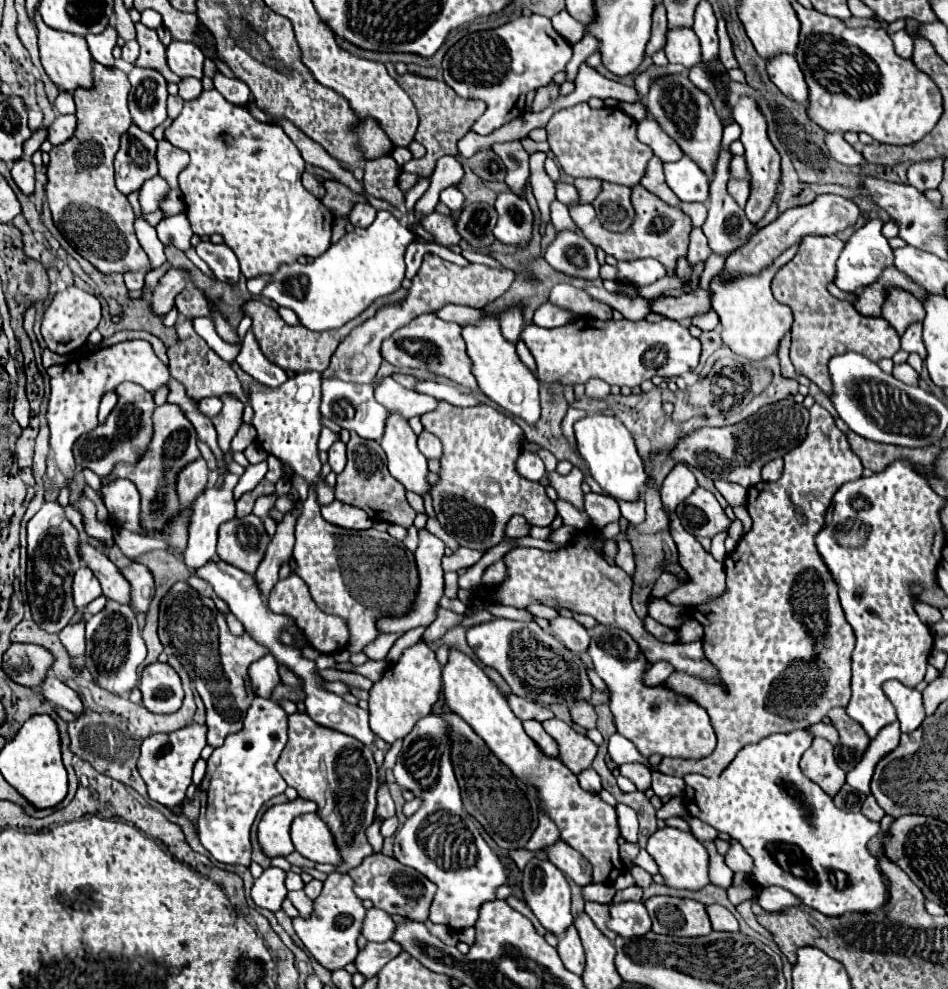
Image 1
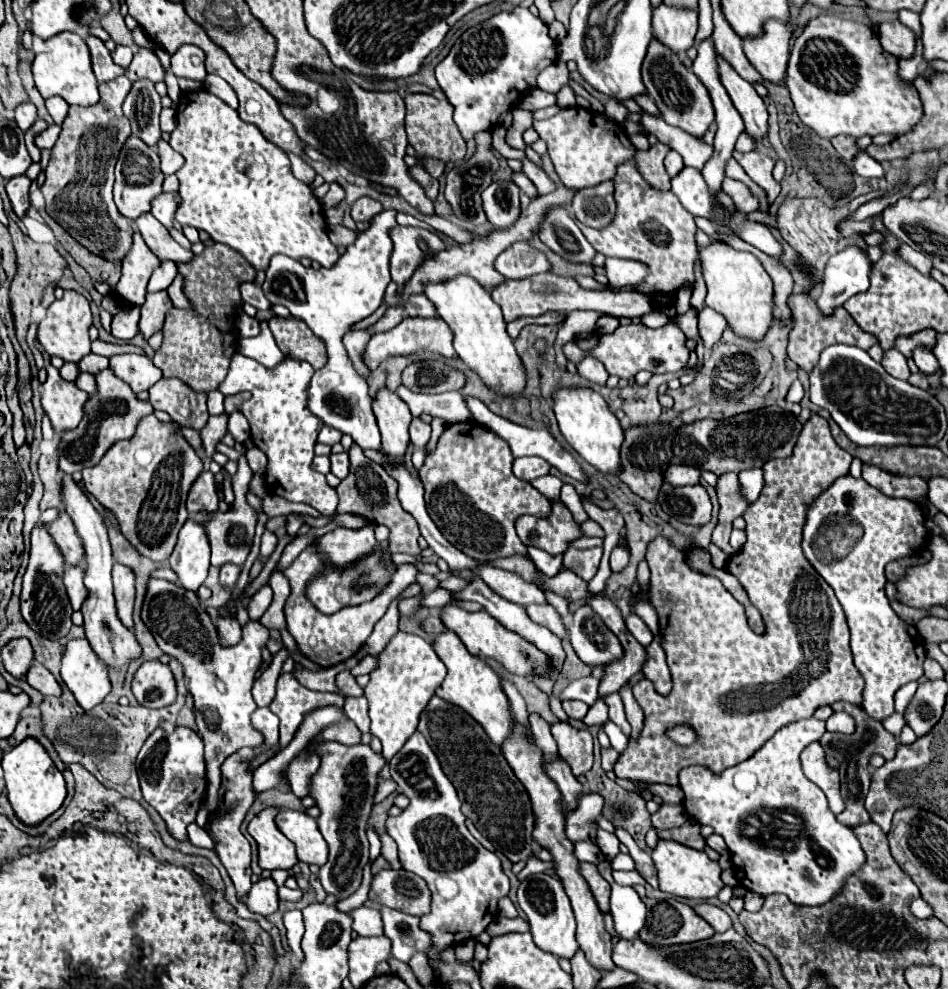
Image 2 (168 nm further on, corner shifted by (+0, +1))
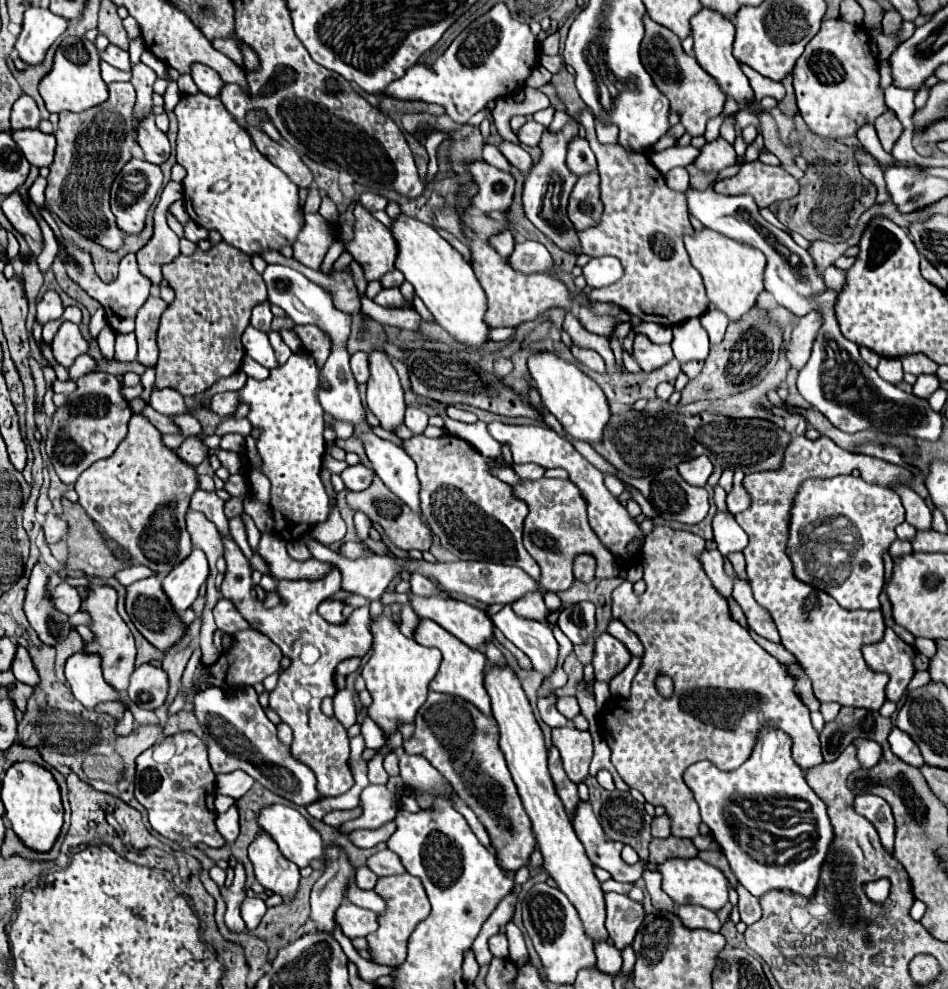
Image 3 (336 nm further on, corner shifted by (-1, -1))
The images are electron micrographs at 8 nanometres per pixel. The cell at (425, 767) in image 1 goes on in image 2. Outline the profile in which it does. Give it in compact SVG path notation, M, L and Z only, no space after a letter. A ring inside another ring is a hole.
M420 731L404 743L396 757L392 757L390 775L398 783L400 793L410 799L410 805L402 815L388 817L386 829L398 843L402 869L420 875L430 885L432 911L420 919L420 927L432 933L434 947L430 957L436 959L436 951L486 931L498 915L498 899L510 891L510 879L506 877L498 855L482 847L468 831L458 793Z

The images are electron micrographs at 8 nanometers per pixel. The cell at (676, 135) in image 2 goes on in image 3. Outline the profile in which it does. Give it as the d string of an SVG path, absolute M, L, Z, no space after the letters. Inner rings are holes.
M717 137L713 143L707 143L701 149L701 155L695 159L697 169L703 171L715 171L721 173L723 169L731 167L735 163L735 149L731 143L727 143L723 137Z

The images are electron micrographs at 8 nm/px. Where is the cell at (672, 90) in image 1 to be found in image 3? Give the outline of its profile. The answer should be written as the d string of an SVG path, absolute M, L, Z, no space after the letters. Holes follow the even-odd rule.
M647 13L643 15L643 25L645 37L641 43L641 61L645 69L653 77L655 85L669 97L671 111L681 115L681 123L685 125L687 133L691 133L693 137L703 135L707 121L721 115L727 95L721 91L717 81L697 63L697 59L683 51L681 41L673 31L655 23Z

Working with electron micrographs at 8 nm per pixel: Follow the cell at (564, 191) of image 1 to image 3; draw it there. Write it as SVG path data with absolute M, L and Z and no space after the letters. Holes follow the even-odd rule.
M501 141L499 143L499 151L505 155L505 159L513 165L513 167L517 167L523 175L525 175L525 171L529 171L529 167L533 165L533 159L529 157L529 153L521 147L521 145L517 145L517 143L511 143L511 141Z

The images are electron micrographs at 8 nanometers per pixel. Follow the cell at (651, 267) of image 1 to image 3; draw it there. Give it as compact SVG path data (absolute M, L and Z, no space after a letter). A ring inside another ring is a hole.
M597 257L591 259L585 267L583 267L583 277L587 281L587 287L607 287L611 283L615 283L621 277L621 263L619 259L613 257Z

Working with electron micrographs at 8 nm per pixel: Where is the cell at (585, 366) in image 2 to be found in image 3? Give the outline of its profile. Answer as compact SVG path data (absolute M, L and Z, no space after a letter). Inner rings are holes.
M571 345L571 353L583 363L587 365L589 369L597 371L597 373L605 373L605 361L599 353L595 353L593 349L585 349L585 347L577 347L577 345Z

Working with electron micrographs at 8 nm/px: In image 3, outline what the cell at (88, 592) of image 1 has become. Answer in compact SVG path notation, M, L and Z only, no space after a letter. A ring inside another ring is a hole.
M65 581L55 591L51 591L51 601L53 601L53 607L65 615L73 615L81 607L81 597L79 597L77 589L67 585Z

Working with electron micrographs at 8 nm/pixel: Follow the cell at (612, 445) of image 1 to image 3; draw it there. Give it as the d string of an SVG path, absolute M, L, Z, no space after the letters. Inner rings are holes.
M539 351L539 353L529 355L527 367L535 381L535 387L541 395L545 409L557 417L557 421L563 425L563 429L569 435L573 435L575 439L581 439L587 443L601 441L605 421L609 421L609 415L611 415L601 387L591 377L587 377L577 365L573 365L549 351Z

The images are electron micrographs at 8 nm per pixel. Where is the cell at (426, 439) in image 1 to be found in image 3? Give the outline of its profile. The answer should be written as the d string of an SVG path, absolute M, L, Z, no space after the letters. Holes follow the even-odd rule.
M407 405L407 411L405 411L405 425L415 433L415 435L421 435L423 429L427 427L427 413L415 405Z

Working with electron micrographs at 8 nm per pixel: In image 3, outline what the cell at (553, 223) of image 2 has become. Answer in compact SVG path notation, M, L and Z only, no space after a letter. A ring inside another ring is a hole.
M575 119L569 121L567 125L563 125L563 129L555 131L555 133L551 129L545 129L545 133L541 137L541 143L539 143L539 149L541 149L539 161L533 163L533 167L529 169L529 173L525 177L525 183L523 183L525 217L563 251L577 249L577 231L575 231L573 223L569 223L569 217L567 217L567 211L565 211L567 199L569 199L571 189L575 187L575 181L577 181L577 175L573 175L569 171L569 167L565 163L565 157L567 157L569 143L577 135L579 135L579 121L575 121Z

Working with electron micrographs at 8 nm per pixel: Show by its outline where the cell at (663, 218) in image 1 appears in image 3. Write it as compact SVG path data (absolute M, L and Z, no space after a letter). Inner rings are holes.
M589 109L579 111L579 123L585 127L587 141L599 163L603 215L601 223L579 233L581 247L577 255L613 255L625 271L617 283L601 287L601 293L587 293L587 301L613 303L641 321L667 327L703 315L709 299L683 245L683 237L693 233L685 193L669 191L661 171L645 155L629 155L621 145L601 145L595 137L595 119Z

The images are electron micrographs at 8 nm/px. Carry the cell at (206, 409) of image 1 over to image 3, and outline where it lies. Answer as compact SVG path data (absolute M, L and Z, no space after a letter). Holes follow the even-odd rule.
M217 393L217 395L213 395L211 409L219 417L229 417L229 415L233 415L237 411L239 403L241 401L239 401L239 395L237 393Z

